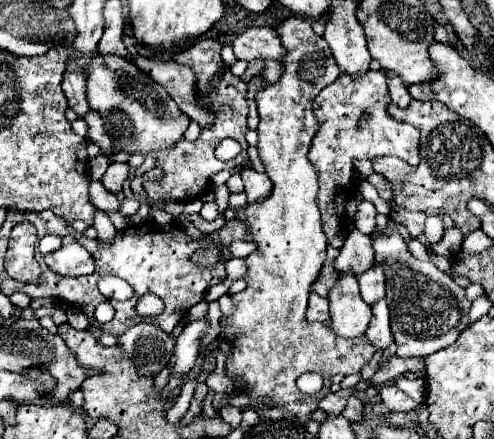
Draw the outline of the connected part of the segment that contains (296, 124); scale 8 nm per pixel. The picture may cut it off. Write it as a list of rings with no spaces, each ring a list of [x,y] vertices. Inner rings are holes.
[[[286,19],[278,27],[278,35],[282,37],[282,45],[286,45],[288,53],[284,55],[284,75],[278,83],[266,85],[264,91],[258,91],[258,113],[260,113],[260,125],[258,125],[258,153],[266,167],[266,175],[272,179],[274,189],[272,195],[252,203],[246,207],[246,225],[252,235],[252,241],[258,243],[258,251],[246,257],[248,263],[248,275],[246,283],[248,287],[242,293],[230,295],[236,309],[222,321],[230,327],[222,333],[224,341],[230,347],[230,355],[226,359],[226,371],[232,375],[238,375],[246,383],[246,393],[250,397],[268,397],[272,405],[248,405],[256,411],[262,411],[262,419],[266,421],[278,421],[278,419],[292,419],[300,423],[308,423],[310,415],[318,409],[318,401],[330,393],[330,377],[340,375],[352,375],[360,373],[360,369],[372,359],[374,347],[366,337],[360,339],[344,339],[330,331],[326,323],[308,322],[304,319],[306,303],[308,303],[308,289],[318,279],[318,273],[324,263],[324,251],[328,247],[326,235],[322,231],[320,211],[316,205],[316,193],[318,193],[318,173],[308,161],[308,149],[312,145],[312,139],[318,131],[318,121],[312,113],[312,101],[316,95],[334,79],[340,75],[340,69],[330,53],[328,43],[318,37],[310,23],[306,19]],[[316,371],[324,375],[324,389],[318,395],[304,395],[296,387],[296,379],[306,373]]]

